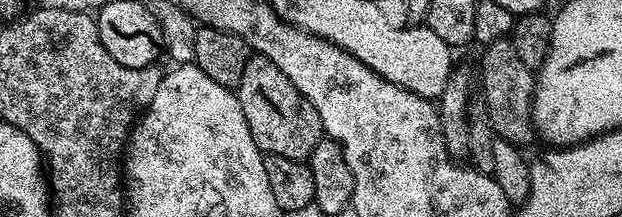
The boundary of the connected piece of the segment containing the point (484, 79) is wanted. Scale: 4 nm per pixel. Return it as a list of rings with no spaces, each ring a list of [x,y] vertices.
[[[505,37],[487,44],[480,55],[480,71],[478,67],[478,83],[484,86],[482,102],[492,130],[499,138],[505,139],[519,149],[526,148],[534,139],[532,126],[532,94],[536,92],[536,75],[533,68],[528,67],[518,58],[511,38]]]

